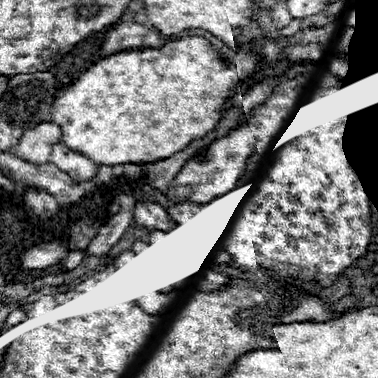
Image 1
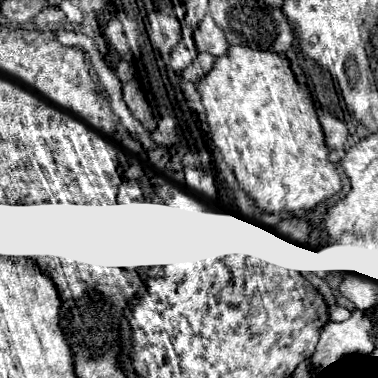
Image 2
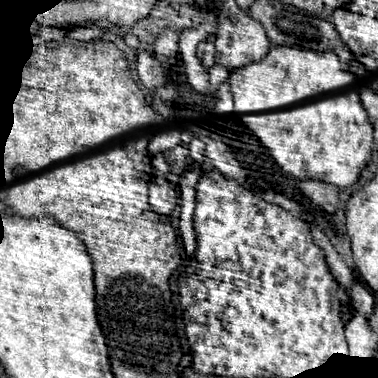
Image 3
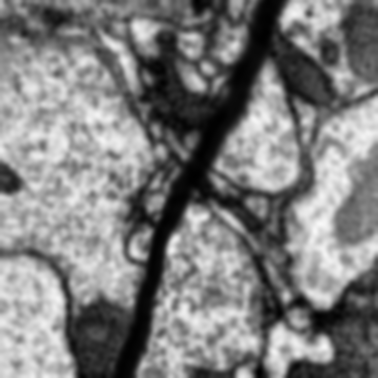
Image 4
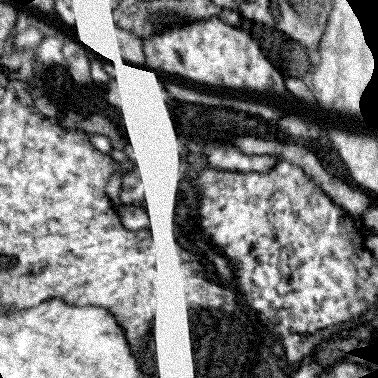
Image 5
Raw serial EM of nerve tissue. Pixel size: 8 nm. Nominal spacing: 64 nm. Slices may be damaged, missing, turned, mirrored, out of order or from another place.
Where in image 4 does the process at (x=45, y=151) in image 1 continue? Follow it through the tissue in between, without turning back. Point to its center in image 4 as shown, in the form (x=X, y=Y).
(x=236, y=45)

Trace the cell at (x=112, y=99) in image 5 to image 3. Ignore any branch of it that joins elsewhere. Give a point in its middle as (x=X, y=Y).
(x=224, y=101)

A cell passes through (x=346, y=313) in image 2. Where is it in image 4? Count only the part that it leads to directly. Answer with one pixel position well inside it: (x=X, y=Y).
(x=301, y=317)

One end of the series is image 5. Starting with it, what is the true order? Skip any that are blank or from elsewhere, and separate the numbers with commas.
5, 3, 4, 2, 1

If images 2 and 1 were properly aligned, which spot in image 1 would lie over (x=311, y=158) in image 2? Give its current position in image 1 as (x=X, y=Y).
(x=162, y=62)

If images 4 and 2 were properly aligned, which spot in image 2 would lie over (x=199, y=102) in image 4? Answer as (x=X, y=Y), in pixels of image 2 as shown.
(x=168, y=92)

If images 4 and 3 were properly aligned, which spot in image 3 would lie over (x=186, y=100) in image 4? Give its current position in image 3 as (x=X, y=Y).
(x=205, y=106)

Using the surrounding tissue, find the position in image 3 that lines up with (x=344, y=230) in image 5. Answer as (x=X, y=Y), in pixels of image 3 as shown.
(x=330, y=302)

